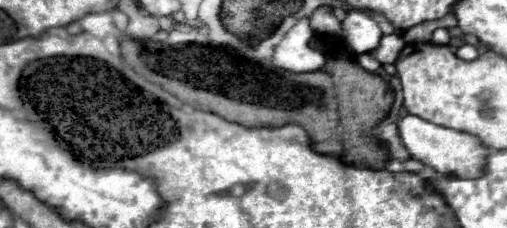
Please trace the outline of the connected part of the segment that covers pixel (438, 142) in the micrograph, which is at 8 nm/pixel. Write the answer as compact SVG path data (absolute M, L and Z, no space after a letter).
M406 114L398 120L398 136L414 160L434 168L436 172L456 174L458 178L476 178L476 174L480 174L480 162L484 162L484 154L488 154L488 148L480 146L480 142L470 134L460 134L414 114Z

